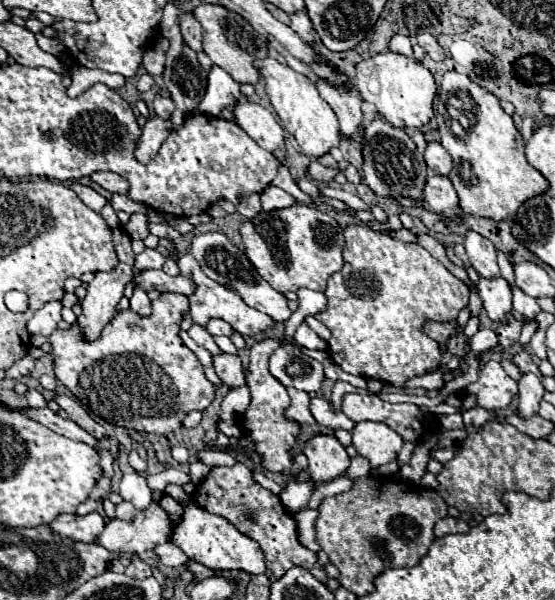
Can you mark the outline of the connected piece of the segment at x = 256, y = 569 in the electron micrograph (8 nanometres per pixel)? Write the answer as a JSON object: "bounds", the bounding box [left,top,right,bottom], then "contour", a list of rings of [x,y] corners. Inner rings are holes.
{"bounds":[164,485,264,575],"contour":[[[168,485],[164,493],[184,503],[184,517],[174,529],[172,543],[180,547],[188,555],[188,559],[194,559],[214,571],[246,571],[250,575],[264,573],[264,553],[260,553],[260,547],[256,545],[256,541],[252,541],[250,537],[244,537],[232,523],[224,521],[224,517],[216,517],[208,513],[206,509],[194,507],[190,501],[190,495],[186,495],[180,485]]]}

